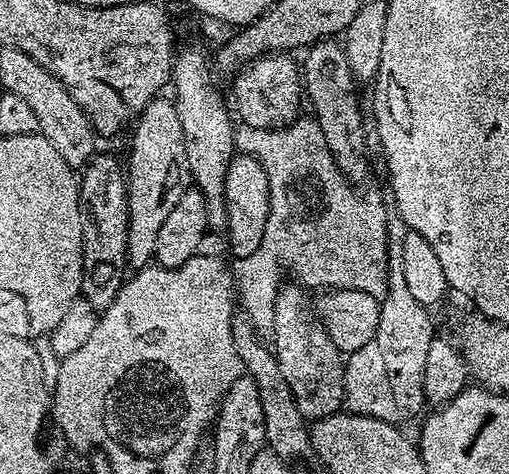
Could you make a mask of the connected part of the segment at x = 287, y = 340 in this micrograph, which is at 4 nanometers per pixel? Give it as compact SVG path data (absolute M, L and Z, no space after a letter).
M295 281L284 282L276 295L275 301L275 343L273 350L275 357L279 361L279 367L283 371L283 376L287 384L293 389L295 400L299 406L300 413L307 421L323 419L327 415L336 414L344 406L344 356L333 345L330 336L327 335L327 328L324 327L318 314L313 310L313 299L310 299L308 288Z

